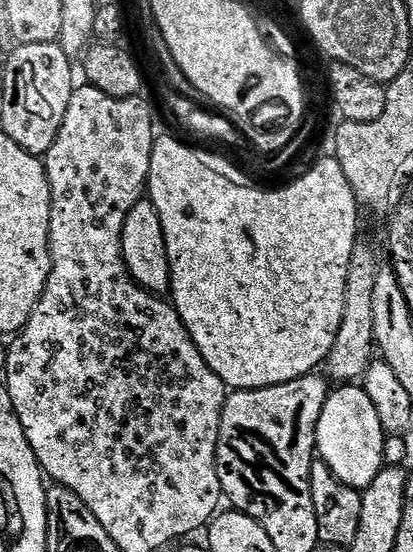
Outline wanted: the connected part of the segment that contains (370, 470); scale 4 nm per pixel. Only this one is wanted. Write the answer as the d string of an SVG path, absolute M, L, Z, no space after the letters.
M345 386L330 393L316 425L316 455L329 463L335 479L363 492L385 467L385 424L364 387Z

